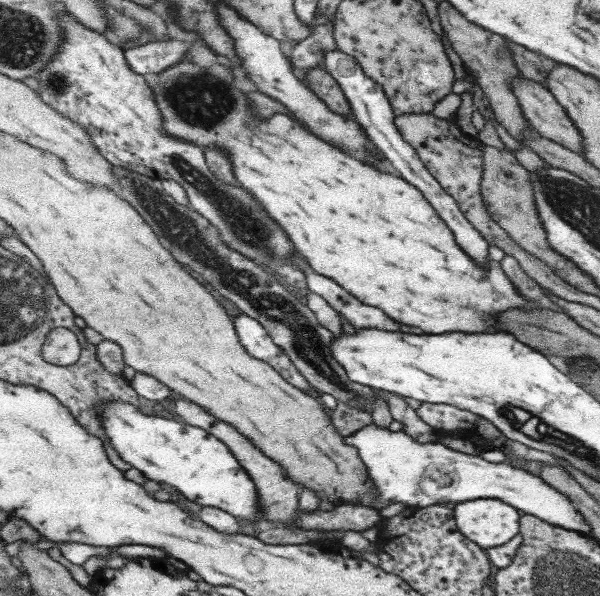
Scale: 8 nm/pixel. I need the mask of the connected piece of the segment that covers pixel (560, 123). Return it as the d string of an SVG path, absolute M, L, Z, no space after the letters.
M516 77L513 93L517 95L525 117L541 136L582 156L583 144L578 128L549 88L526 77Z

